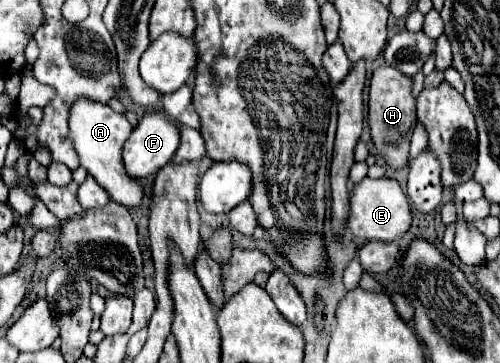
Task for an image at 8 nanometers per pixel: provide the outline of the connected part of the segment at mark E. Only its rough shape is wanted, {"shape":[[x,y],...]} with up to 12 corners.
{"shape":[[394,178],[350,192],[346,226],[360,240],[408,232],[410,204]]}

